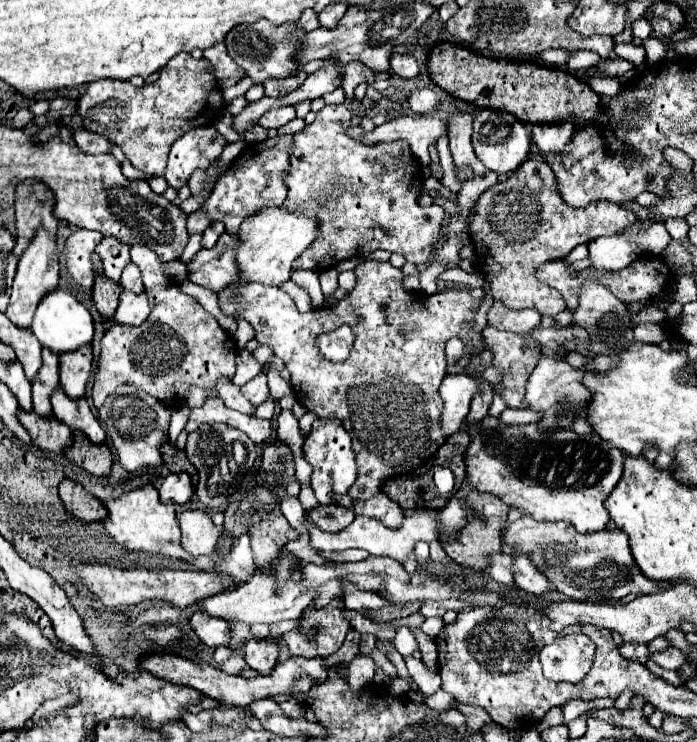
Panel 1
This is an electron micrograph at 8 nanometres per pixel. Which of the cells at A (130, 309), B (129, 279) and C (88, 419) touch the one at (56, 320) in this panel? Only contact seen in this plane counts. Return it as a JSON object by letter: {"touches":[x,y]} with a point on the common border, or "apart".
{"A":"apart","B":"apart","C":"apart"}

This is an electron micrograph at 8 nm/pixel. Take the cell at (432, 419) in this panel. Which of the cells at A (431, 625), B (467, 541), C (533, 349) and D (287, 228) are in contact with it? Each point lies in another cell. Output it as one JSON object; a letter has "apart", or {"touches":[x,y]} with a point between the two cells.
{"A":"apart","B":"apart","C":{"touches":[484,340]},"D":{"touches":[261,283]}}

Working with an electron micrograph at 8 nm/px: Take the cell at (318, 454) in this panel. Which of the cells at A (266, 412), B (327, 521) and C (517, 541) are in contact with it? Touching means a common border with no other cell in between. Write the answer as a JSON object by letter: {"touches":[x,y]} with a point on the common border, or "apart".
{"A":"apart","B":{"touches":[328,504]},"C":"apart"}

